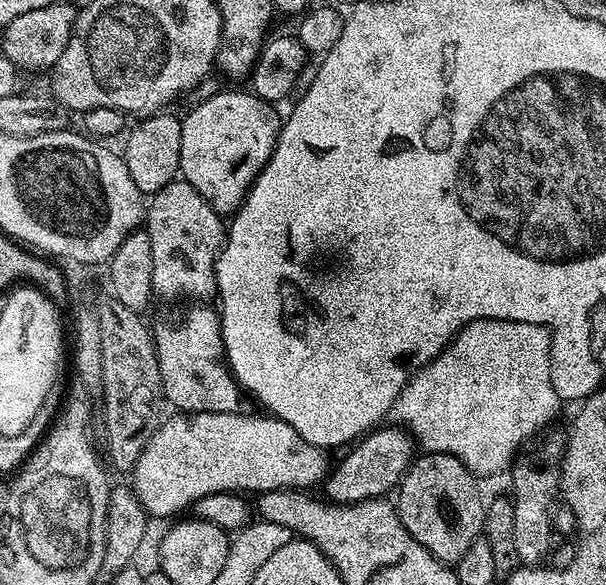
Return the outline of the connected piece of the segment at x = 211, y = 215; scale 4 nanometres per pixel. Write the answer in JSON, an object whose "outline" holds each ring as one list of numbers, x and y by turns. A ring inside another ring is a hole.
{"outline":[[174,181,147,203,147,230,151,237,151,257,153,258,153,289,160,295,190,295,190,300,205,301,217,289,215,264,217,253,225,241,226,224,207,200,198,193,190,183]]}

